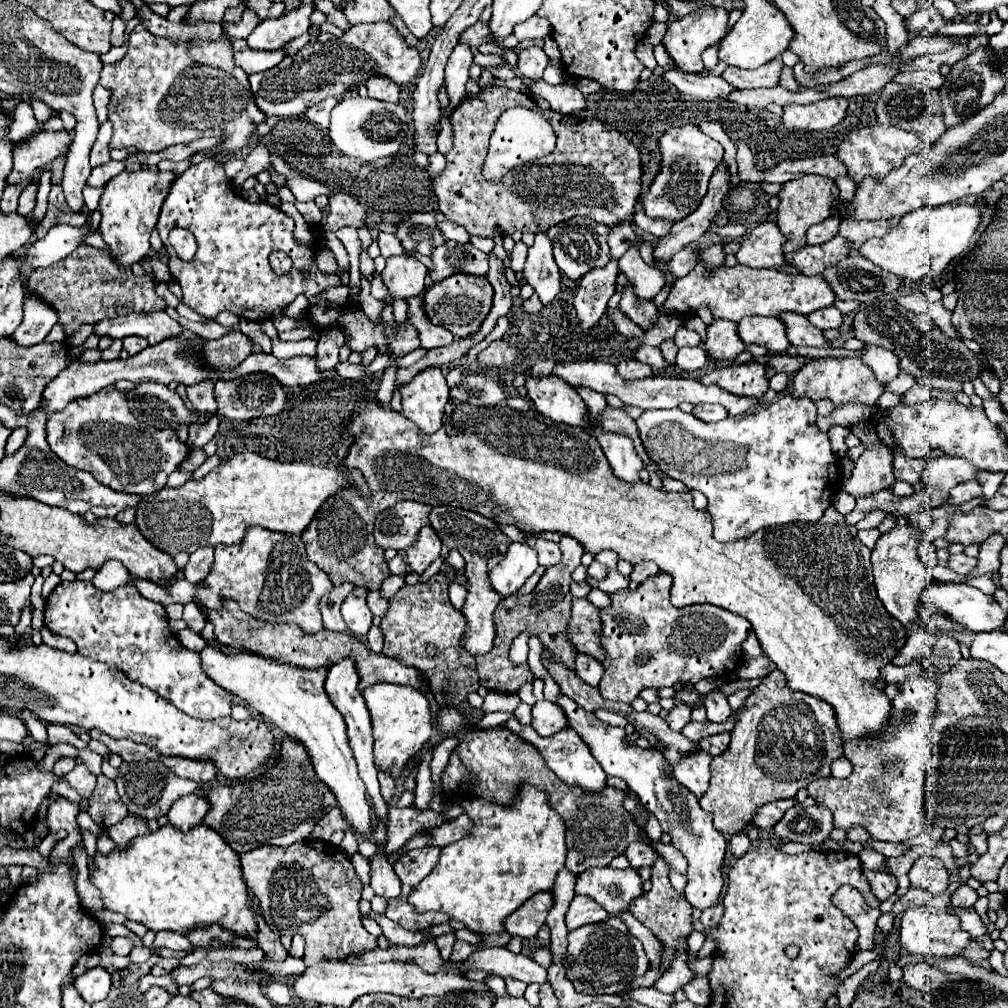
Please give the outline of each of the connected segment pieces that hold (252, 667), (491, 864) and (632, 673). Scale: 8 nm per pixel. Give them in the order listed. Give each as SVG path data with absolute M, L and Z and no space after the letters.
M205 646L201 652L201 666L205 674L237 696L241 702L245 702L249 708L255 712L263 714L269 722L279 726L285 734L297 738L305 750L311 756L311 762L315 766L317 776L329 784L333 794L337 796L339 808L343 816L351 822L357 834L361 836L371 836L371 826L373 826L373 810L367 800L365 784L357 774L357 764L353 760L353 752L349 748L349 738L347 738L347 726L339 710L331 704L329 696L325 694L323 682L327 676L325 668L315 670L301 670L301 668L291 668L279 662L273 662L269 658L261 658L257 654L225 654L217 646Z
M523 784L519 788L509 806L499 806L483 798L465 798L465 796L457 796L453 804L465 808L463 812L469 816L473 826L467 832L467 836L441 850L441 856L433 872L413 888L409 902L417 908L417 912L427 912L427 910L445 912L451 920L459 920L469 930L479 934L501 932L503 920L533 894L549 890L555 882L557 872L565 866L565 856L567 856L565 824L561 816L551 808L549 796L529 784Z
M659 572L651 578L647 578L637 590L619 590L611 594L611 606L601 608L601 646L605 650L603 660L603 678L599 684L599 692L607 700L615 702L627 702L631 704L641 690L645 688L665 688L673 686L679 680L687 680L691 684L697 684L703 678L723 678L729 672L737 670L741 662L741 642L751 632L751 624L725 610L717 608L713 604L693 604L687 608L673 608L669 602L669 588L671 588L671 576L667 572Z

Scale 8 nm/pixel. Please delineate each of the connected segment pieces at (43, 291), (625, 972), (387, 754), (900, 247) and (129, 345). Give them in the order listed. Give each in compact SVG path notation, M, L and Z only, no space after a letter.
M81 244L77 252L71 252L57 264L33 270L27 280L27 292L33 292L47 300L59 314L59 324L67 334L73 334L81 324L95 324L97 320L129 314L129 312L157 312L167 304L155 294L155 282L143 274L135 276L131 268L117 268L109 252L97 250L89 244Z
M615 916L597 924L575 928L567 934L567 940L567 980L571 980L575 990L581 994L617 994L629 982L649 970L649 960L645 956L643 944L631 936L627 926Z
M373 684L363 690L363 700L371 714L373 728L373 760L379 770L391 778L399 778L407 762L427 744L433 730L433 716L425 694L397 684Z
M945 204L941 208L921 208L905 214L899 228L883 238L871 238L861 246L861 256L901 278L917 282L925 276L939 276L951 260L969 252L973 234L981 224L981 212L971 204Z
M127 336L123 340L123 350L127 350L129 354L137 354L137 352L141 352L147 346L149 346L149 342L147 340L141 340L139 336Z

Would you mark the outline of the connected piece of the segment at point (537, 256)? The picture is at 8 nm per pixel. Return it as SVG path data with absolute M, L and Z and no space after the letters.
M535 234L535 244L529 248L525 262L525 280L535 288L543 304L549 304L561 284L561 272L553 260L551 240L547 234Z

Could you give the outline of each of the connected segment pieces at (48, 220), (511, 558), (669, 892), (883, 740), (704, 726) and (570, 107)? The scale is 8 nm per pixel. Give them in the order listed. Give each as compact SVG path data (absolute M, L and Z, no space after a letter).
M53 184L51 186L51 192L49 192L49 208L47 208L47 214L45 218L41 220L41 224L37 226L35 234L37 238L45 236L45 232L49 232L51 226L55 224L71 224L71 226L83 226L87 220L85 214L73 214L65 202L65 196L63 196L63 190L59 184Z
M511 544L503 560L489 570L491 586L501 598L507 598L525 584L537 566L535 550L531 550L527 544Z
M657 858L655 864L651 866L651 890L647 894L641 894L637 900L633 900L633 904L629 904L629 912L645 926L653 932L653 936L661 942L663 946L663 954L661 954L661 966L663 966L663 972L661 976L671 968L671 962L675 960L675 952L677 952L677 946L679 942L683 940L685 942L685 952L687 952L687 962L693 962L695 956L689 952L689 946L687 946L687 938L689 934L693 932L693 918L691 918L691 912L693 912L693 906L671 886L669 878L667 878L667 872L669 872L669 866L663 858Z
M889 662L881 668L881 676L885 676L885 682L901 684L901 694L891 700L893 712L889 716L889 726L885 726L881 736L869 736L869 740L849 740L849 744L845 744L845 756L853 764L851 776L845 780L815 780L807 786L807 790L809 796L833 812L833 824L837 828L847 830L861 824L877 840L903 842L927 830L925 770L931 756L927 736L935 720L939 684L933 678L923 678L917 662L907 666L895 666Z
M737 710L733 712L733 716L725 722L725 724L713 724L713 722L689 722L681 732L685 736L691 736L693 742L699 742L705 736L713 736L713 734L721 734L721 732L731 732L733 726L737 722Z
M543 78L541 80L533 80L527 84L527 90L531 96L541 96L551 104L551 110L557 110L561 114L571 114L575 110L583 110L585 106L585 98L579 92L579 88L575 86L575 80L571 84L547 84Z

